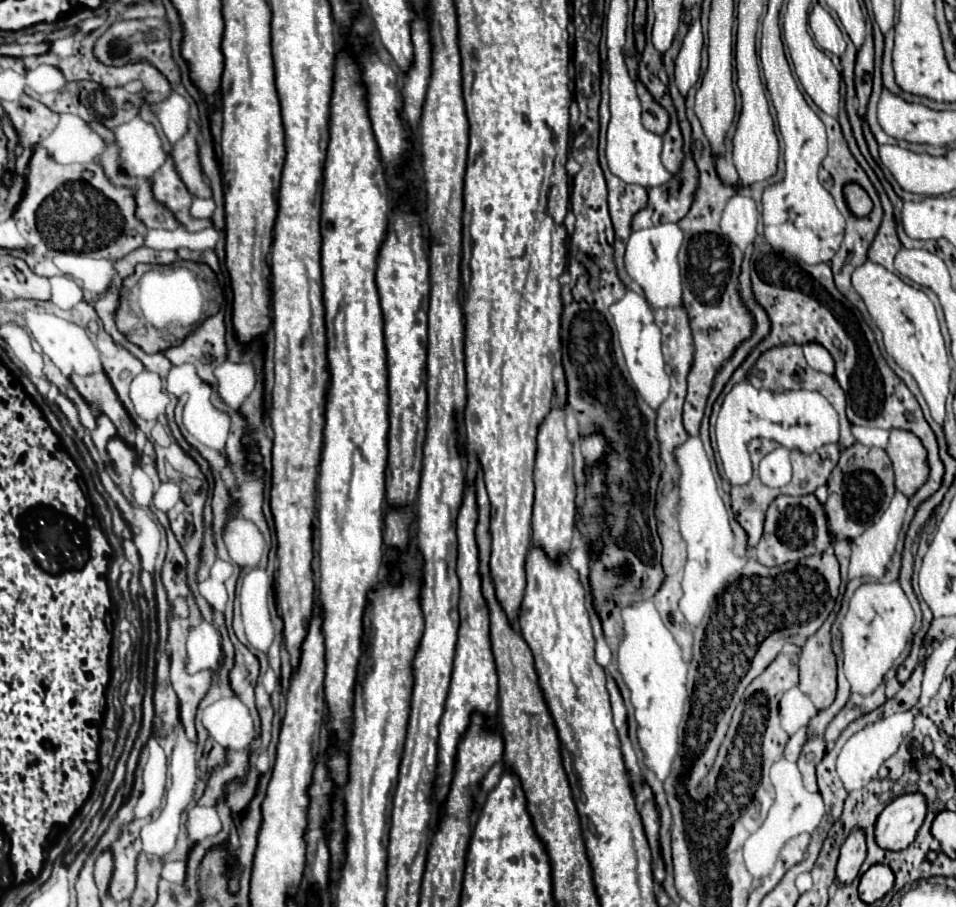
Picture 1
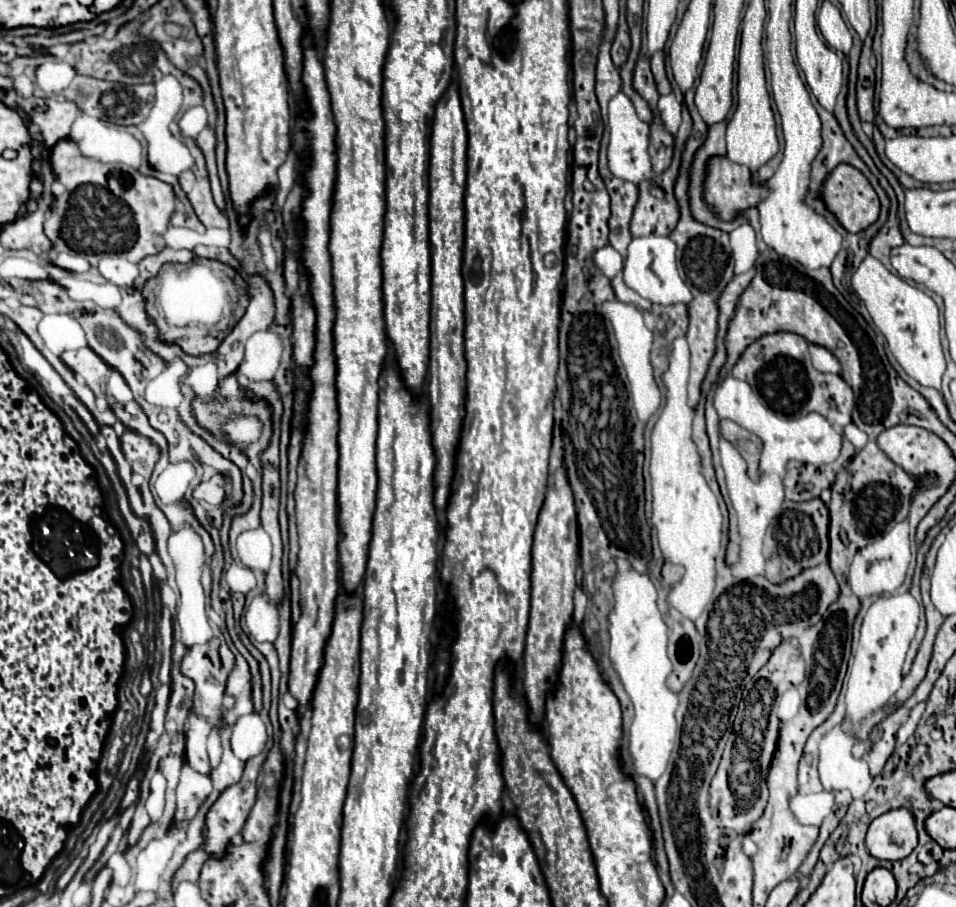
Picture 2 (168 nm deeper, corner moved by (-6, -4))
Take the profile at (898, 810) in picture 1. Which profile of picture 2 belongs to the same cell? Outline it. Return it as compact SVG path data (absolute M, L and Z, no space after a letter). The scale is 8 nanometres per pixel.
M894 809L876 817L866 833L866 849L880 861L904 859L918 843L914 817L908 809Z

